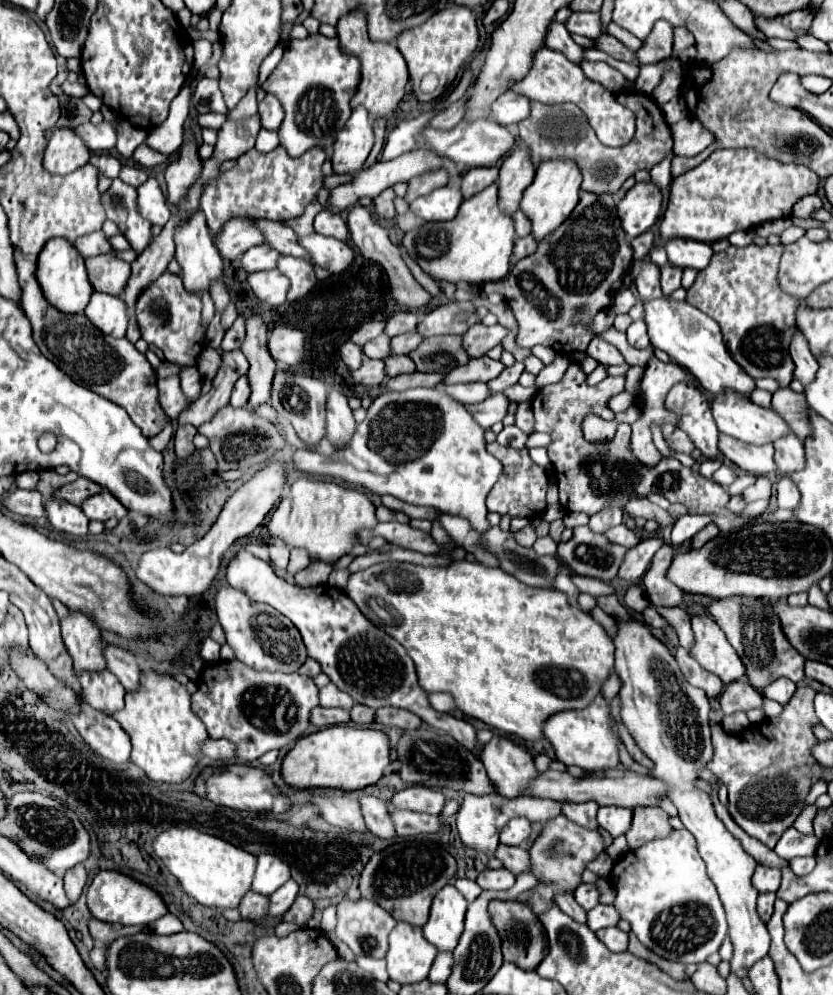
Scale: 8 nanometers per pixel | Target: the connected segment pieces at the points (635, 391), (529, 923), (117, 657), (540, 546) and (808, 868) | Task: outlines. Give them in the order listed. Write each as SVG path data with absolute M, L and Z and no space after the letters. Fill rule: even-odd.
M635 365L631 366L626 374L626 381L625 381L625 389L626 391L629 391L631 395L636 397L639 394L640 391L640 382L643 377L644 368Z
M493 899L489 903L489 915L503 945L503 961L515 963L527 971L535 969L547 951L547 937L545 937L545 927L539 923L539 917L533 913L533 909L521 901Z
M107 645L103 649L103 655L107 661L107 669L121 681L125 691L137 691L141 687L141 669L129 651Z
M547 535L547 537L541 537L541 539L537 539L537 541L533 543L533 551L535 551L537 555L555 555L555 553L557 553L557 545L555 545L555 541Z
M799 857L799 859L789 861L789 867L793 869L795 875L807 875L815 869L815 865L817 865L815 857Z

